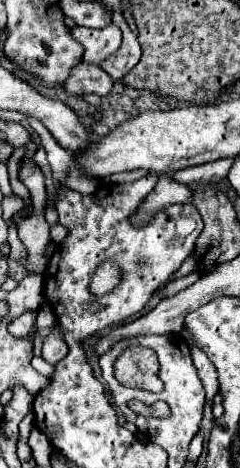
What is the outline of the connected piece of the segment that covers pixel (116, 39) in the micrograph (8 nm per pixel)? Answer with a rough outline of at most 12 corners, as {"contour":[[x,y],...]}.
{"contour":[[115,24],[99,30],[73,26],[85,50],[81,60],[99,64],[121,46]]}

